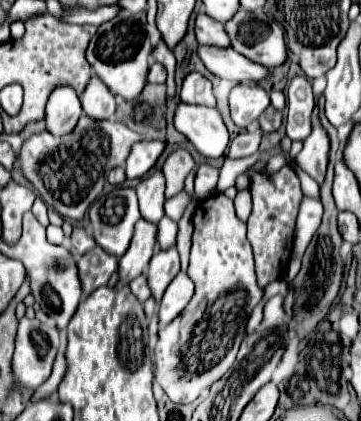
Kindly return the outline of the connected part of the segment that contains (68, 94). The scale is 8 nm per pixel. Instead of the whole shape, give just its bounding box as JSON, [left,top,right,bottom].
[46,86,82,136]

